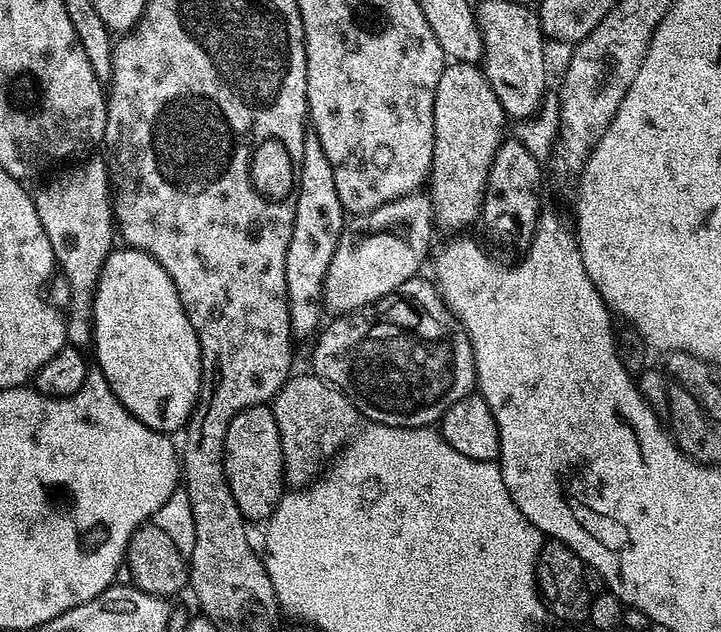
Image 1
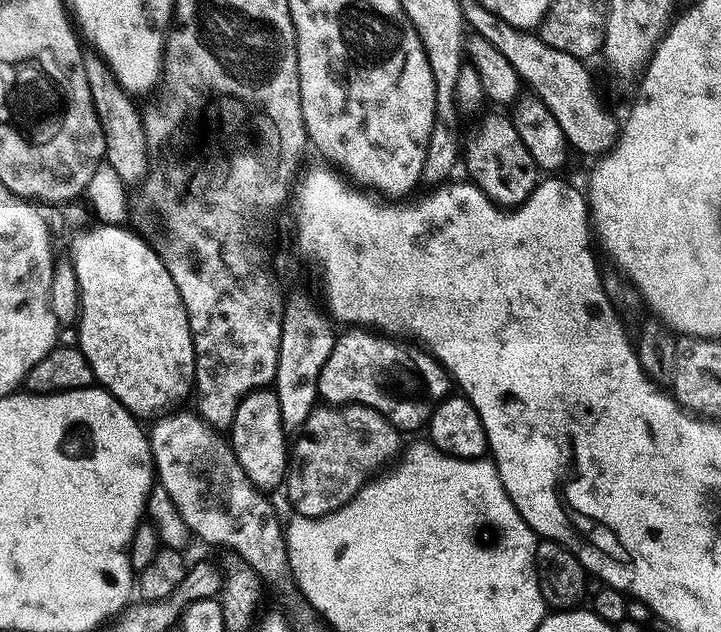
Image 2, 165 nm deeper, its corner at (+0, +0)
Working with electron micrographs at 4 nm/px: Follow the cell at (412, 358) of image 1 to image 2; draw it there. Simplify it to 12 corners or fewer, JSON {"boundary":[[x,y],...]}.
{"boundary":[[337,335],[318,378],[328,406],[361,404],[423,429],[450,377],[419,347]]}

